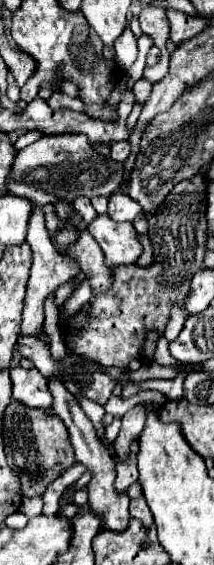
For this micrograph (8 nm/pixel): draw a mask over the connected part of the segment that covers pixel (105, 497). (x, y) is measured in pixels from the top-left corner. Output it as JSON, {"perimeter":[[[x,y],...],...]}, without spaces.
{"perimeter":[[[48,382],[48,384],[50,384],[50,392],[54,396],[52,410],[62,418],[62,422],[66,424],[66,428],[70,432],[70,442],[74,446],[76,460],[86,464],[86,468],[92,472],[92,480],[88,484],[88,498],[90,498],[92,510],[98,514],[100,520],[106,522],[108,530],[114,530],[114,532],[126,530],[128,528],[128,520],[130,520],[130,514],[128,514],[130,498],[126,494],[118,494],[114,490],[114,466],[116,466],[116,460],[110,456],[108,448],[102,446],[102,442],[100,442],[90,418],[84,414],[84,410],[80,408],[78,400],[74,396],[70,396],[70,392],[62,386],[62,382]]]}

